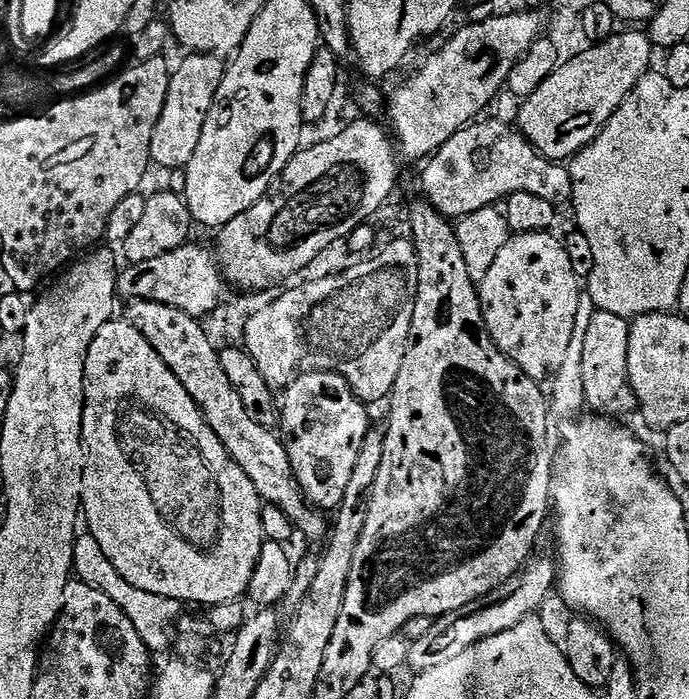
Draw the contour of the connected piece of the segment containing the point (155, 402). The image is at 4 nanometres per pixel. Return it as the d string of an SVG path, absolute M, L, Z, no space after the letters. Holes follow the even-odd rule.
M112 318L98 330L84 357L83 392L80 427L84 447L80 494L82 516L88 522L87 531L98 542L105 558L126 582L150 594L174 598L185 605L213 606L239 601L248 591L258 555L256 508L248 504L252 483L205 422L199 408L193 405L182 382L178 382L166 362L162 362L135 326L127 319ZM188 430L202 444L202 456L206 456L204 462L216 486L218 498L214 518L218 518L220 524L214 525L210 532L228 544L236 544L233 548L192 548L194 517L188 513L188 499L193 494L188 484Z

